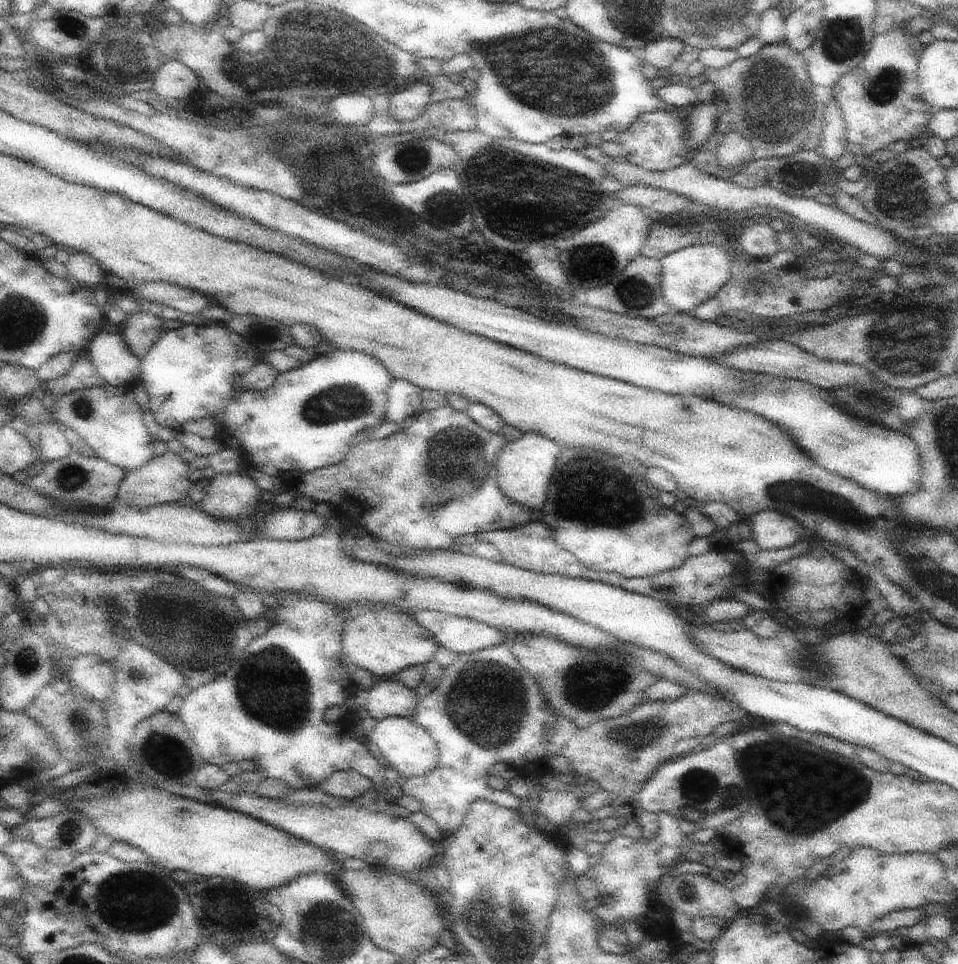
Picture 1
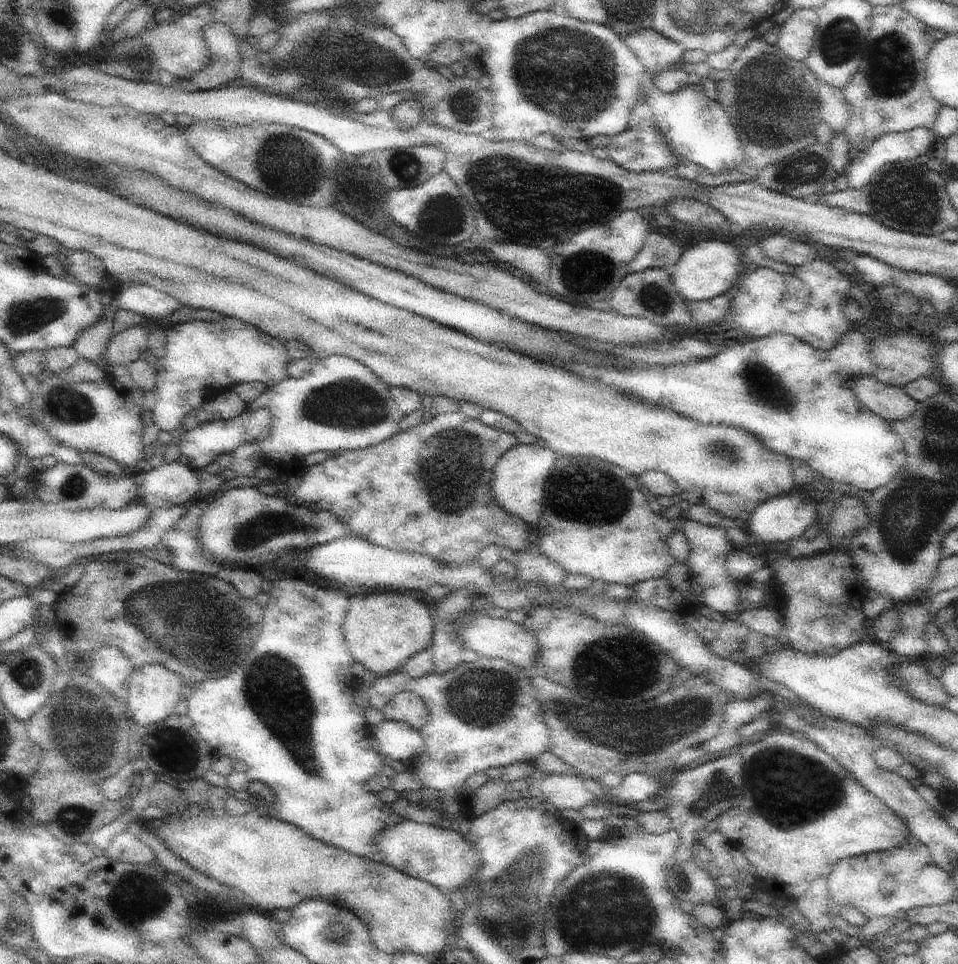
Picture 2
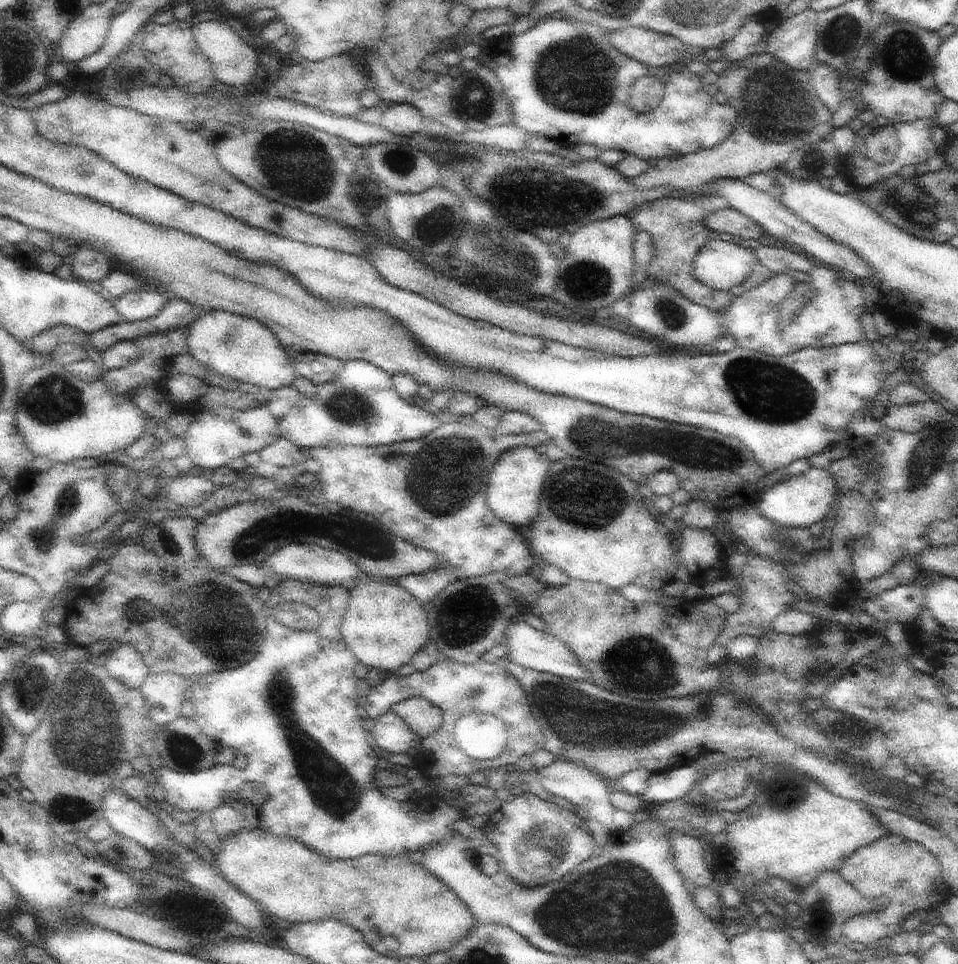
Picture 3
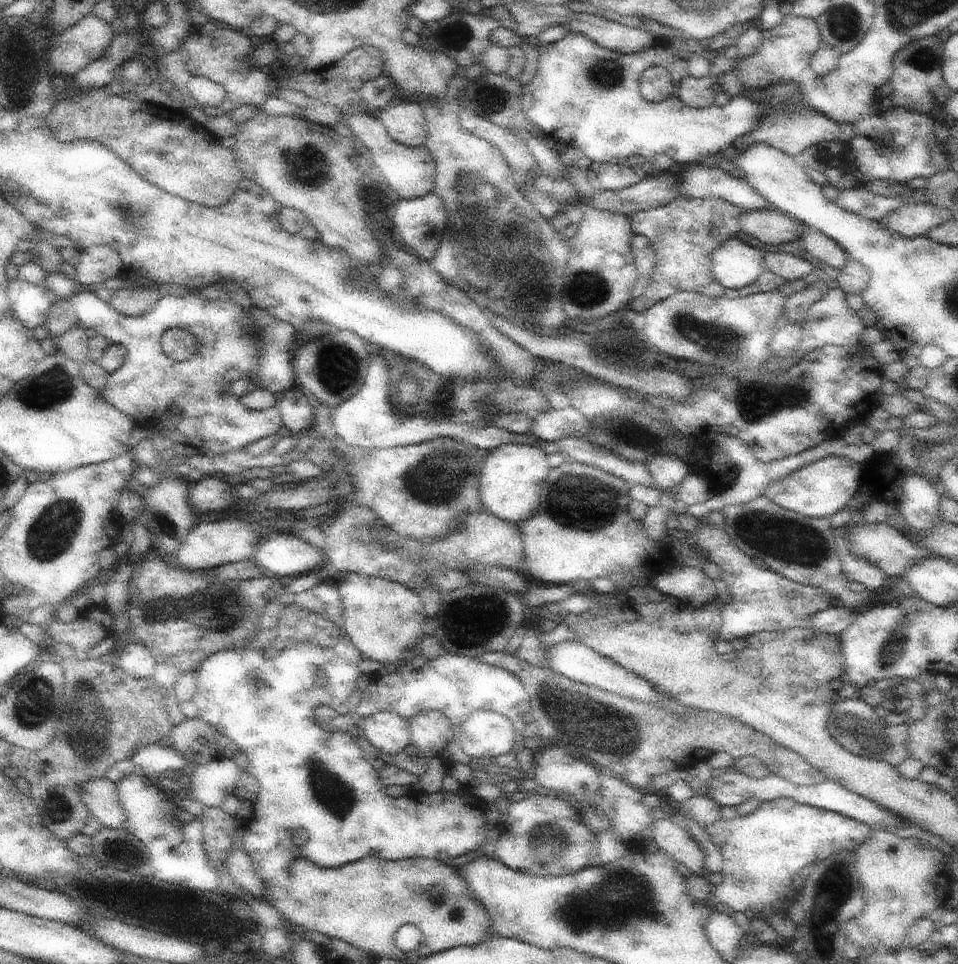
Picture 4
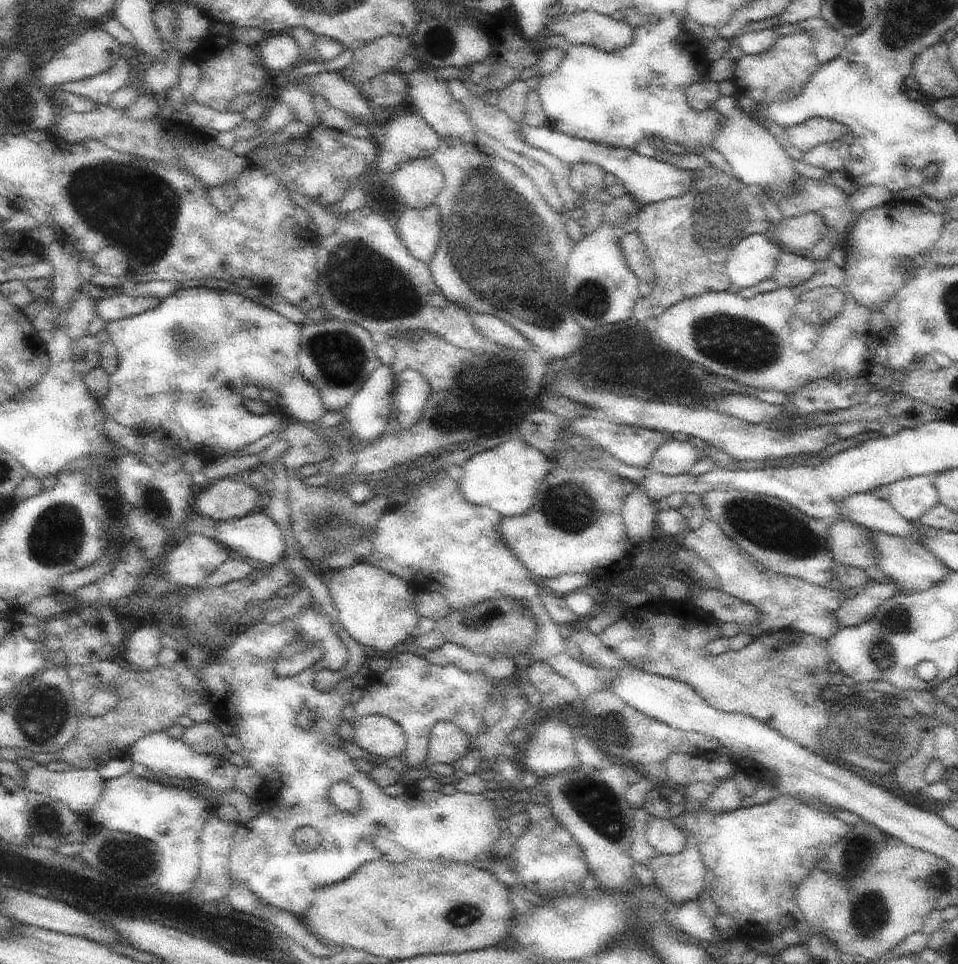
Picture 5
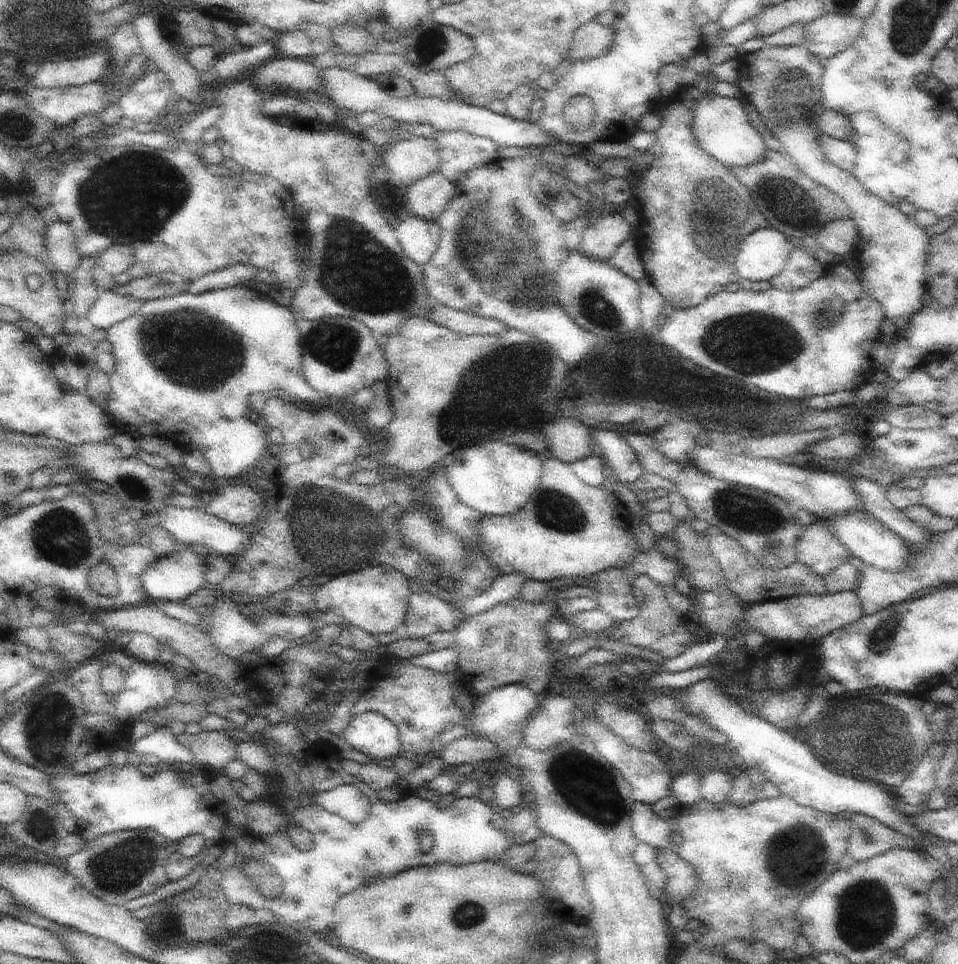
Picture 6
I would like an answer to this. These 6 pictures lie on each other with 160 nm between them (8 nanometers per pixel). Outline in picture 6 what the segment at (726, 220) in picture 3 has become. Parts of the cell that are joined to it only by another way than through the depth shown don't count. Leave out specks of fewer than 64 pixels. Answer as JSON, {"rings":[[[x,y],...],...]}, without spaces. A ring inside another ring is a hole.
{"rings":[[[852,218],[838,219],[820,228],[816,234],[816,240],[824,250],[835,255],[845,255],[847,252],[856,250],[860,231]]]}

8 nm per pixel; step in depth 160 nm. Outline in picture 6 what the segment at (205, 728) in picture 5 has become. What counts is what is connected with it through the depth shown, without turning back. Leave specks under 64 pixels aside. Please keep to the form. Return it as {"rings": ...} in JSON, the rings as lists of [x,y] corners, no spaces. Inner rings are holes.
{"rings":[[[188,731],[176,735],[176,740],[192,751],[195,761],[204,765],[204,768],[214,766],[222,768],[233,760],[239,759],[237,740],[224,731],[204,731],[197,735]]]}

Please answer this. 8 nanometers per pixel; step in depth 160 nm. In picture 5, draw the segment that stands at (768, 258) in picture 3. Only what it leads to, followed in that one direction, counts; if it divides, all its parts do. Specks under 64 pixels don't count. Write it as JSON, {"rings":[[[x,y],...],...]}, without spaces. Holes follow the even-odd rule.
{"rings":[[[782,252],[773,279],[780,287],[797,287],[808,282],[817,271],[815,261],[791,252]]]}

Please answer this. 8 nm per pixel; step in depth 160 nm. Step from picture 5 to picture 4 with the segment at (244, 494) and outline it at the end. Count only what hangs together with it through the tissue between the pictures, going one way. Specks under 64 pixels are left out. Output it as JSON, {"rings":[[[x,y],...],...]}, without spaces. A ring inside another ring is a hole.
{"rings":[[[204,475],[190,488],[189,502],[197,512],[220,512],[240,505],[234,486],[214,475]]]}

